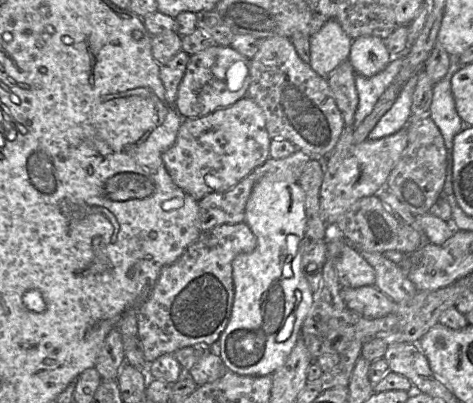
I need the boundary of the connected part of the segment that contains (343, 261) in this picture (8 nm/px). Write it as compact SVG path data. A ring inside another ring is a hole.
M347 241L336 258L335 271L341 287L359 288L375 285L375 270L361 256L358 249Z

